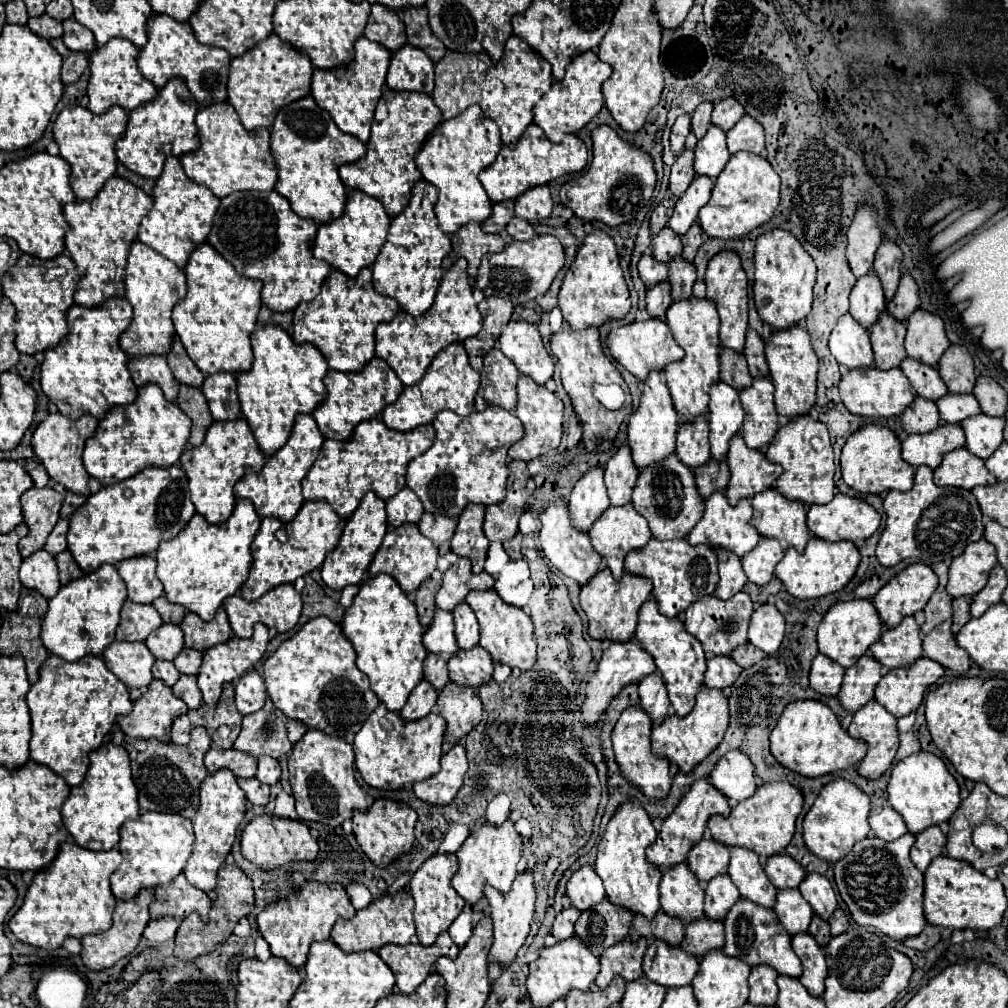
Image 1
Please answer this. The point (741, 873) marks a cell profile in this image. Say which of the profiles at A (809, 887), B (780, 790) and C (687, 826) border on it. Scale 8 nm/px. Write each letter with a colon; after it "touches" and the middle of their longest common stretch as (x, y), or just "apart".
A: apart
B: touches (749, 850)
C: apart

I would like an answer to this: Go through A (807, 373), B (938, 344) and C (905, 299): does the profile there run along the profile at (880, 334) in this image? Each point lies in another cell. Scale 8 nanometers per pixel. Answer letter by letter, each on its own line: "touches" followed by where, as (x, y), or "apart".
A: apart
B: touches (904, 338)
C: touches (893, 315)

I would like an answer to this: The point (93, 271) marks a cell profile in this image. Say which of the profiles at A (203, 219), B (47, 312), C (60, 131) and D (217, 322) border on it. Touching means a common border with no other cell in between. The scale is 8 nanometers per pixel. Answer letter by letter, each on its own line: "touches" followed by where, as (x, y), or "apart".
A: touches (145, 215)
B: touches (78, 273)
C: touches (98, 190)
D: apart

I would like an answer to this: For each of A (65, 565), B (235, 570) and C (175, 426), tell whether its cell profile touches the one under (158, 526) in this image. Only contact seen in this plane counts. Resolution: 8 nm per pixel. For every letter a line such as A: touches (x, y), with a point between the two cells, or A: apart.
A: touches (75, 561)
B: touches (175, 535)
C: touches (140, 472)

